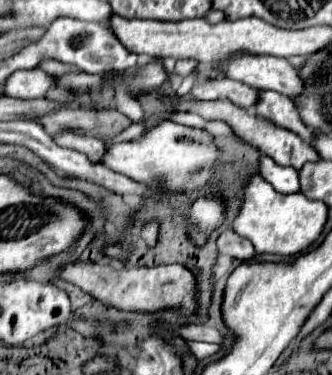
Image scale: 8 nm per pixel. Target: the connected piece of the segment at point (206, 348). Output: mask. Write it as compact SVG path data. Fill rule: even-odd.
M186 341L186 349L196 359L206 359L218 351L218 345L212 343L200 343L200 341Z

